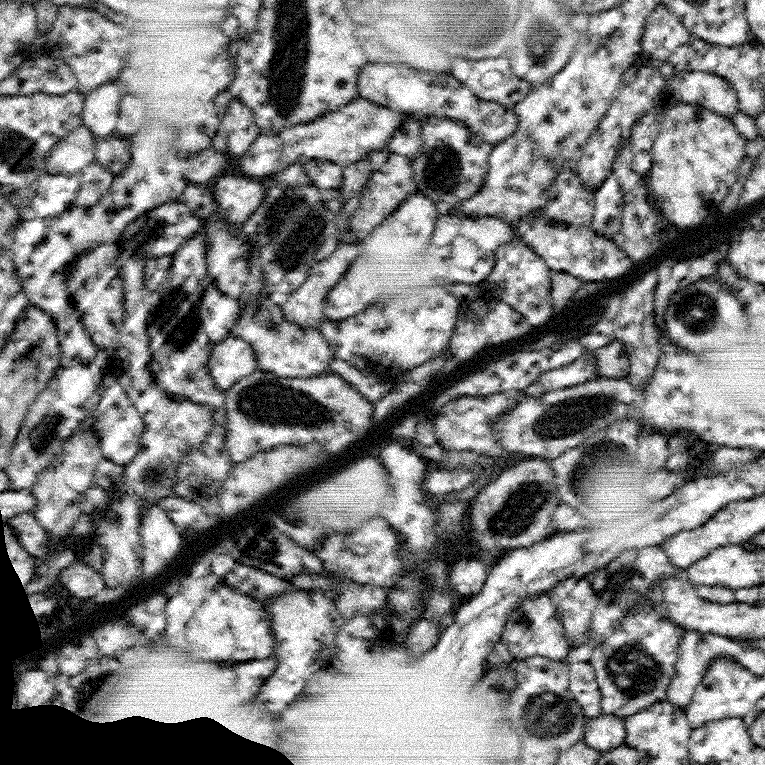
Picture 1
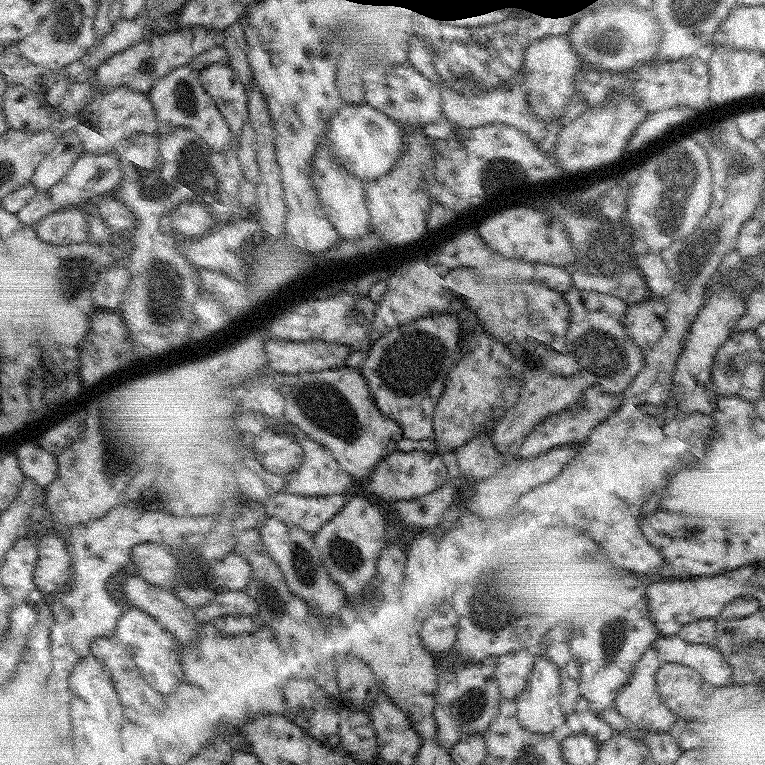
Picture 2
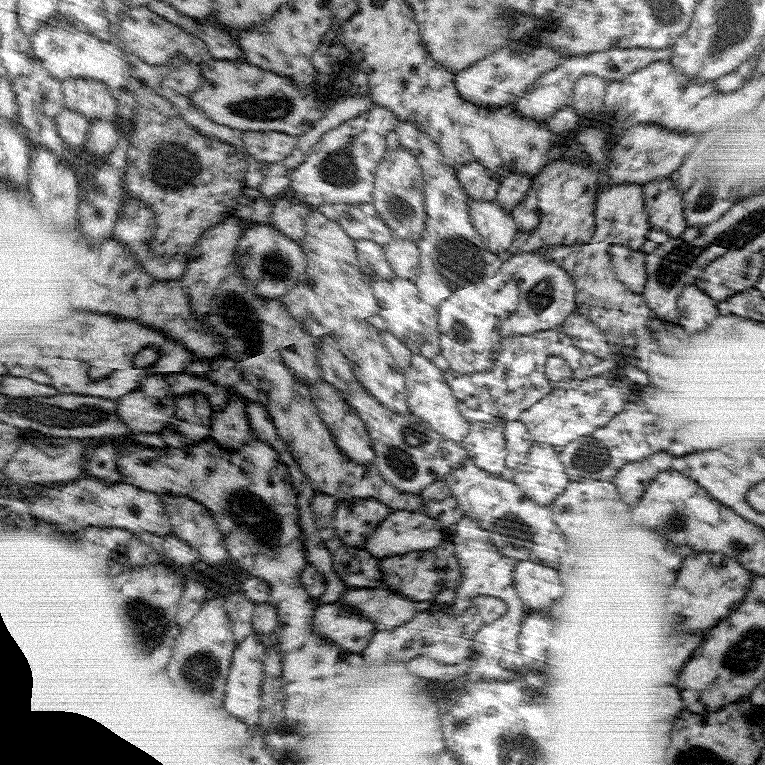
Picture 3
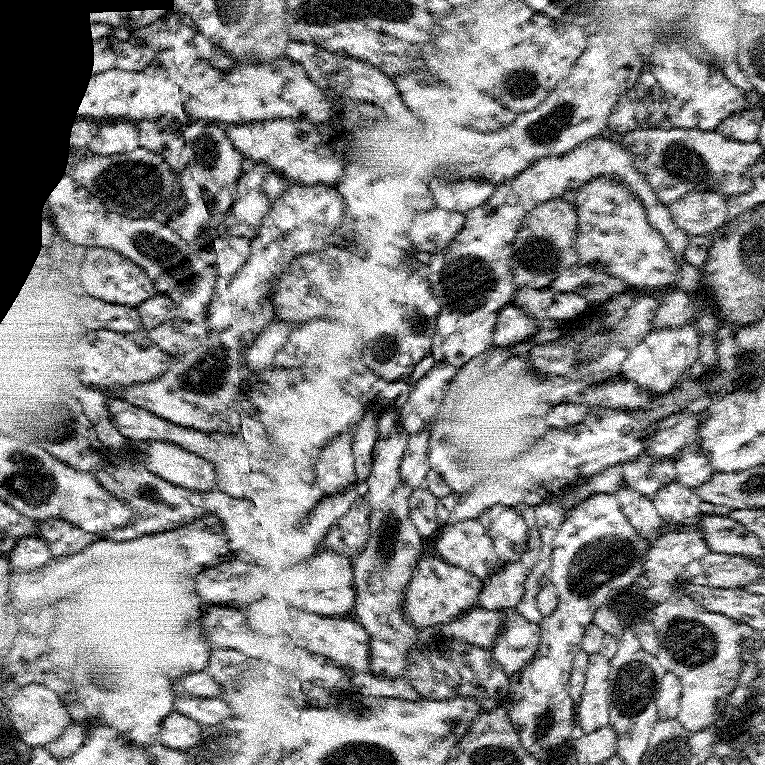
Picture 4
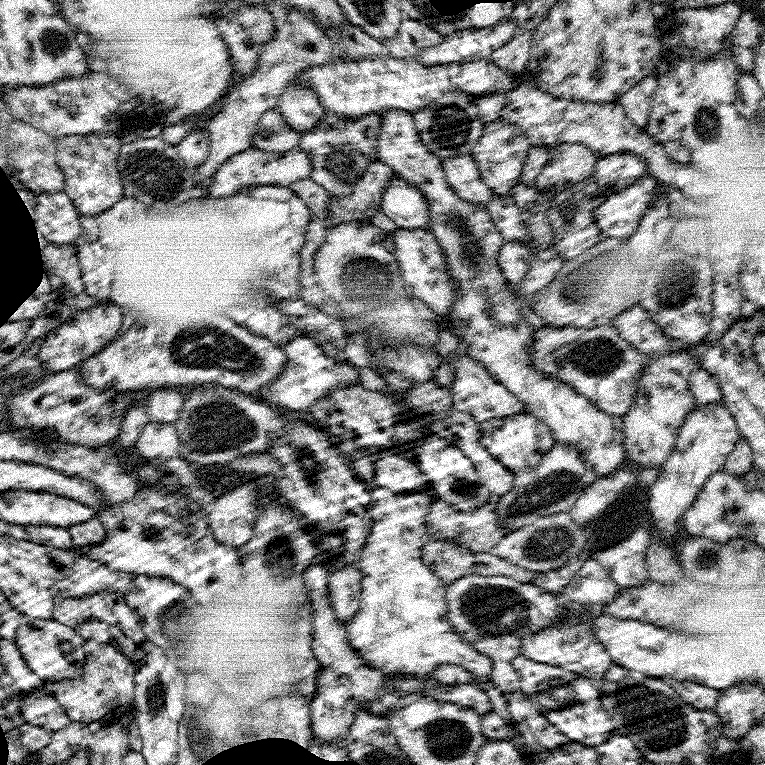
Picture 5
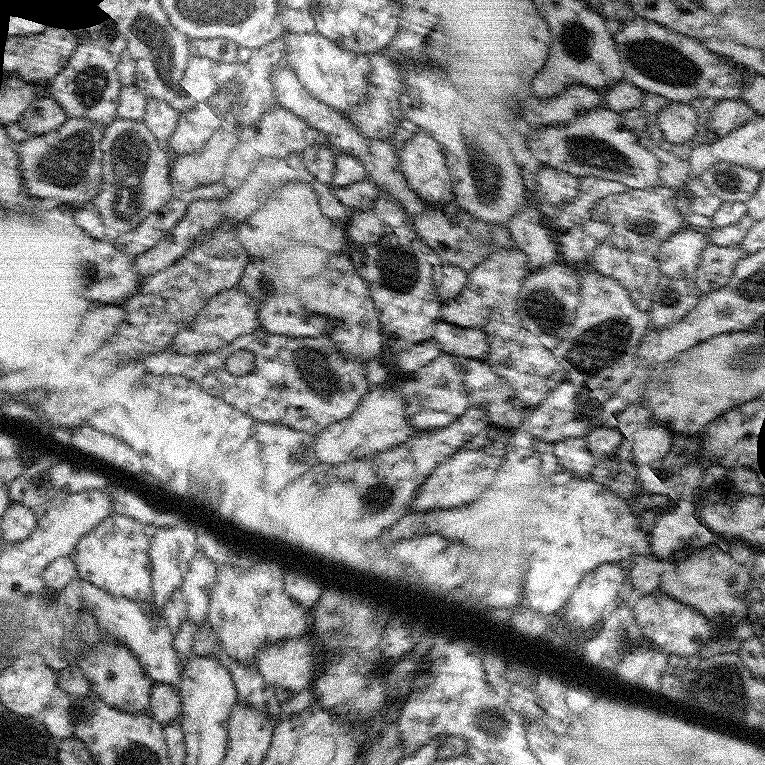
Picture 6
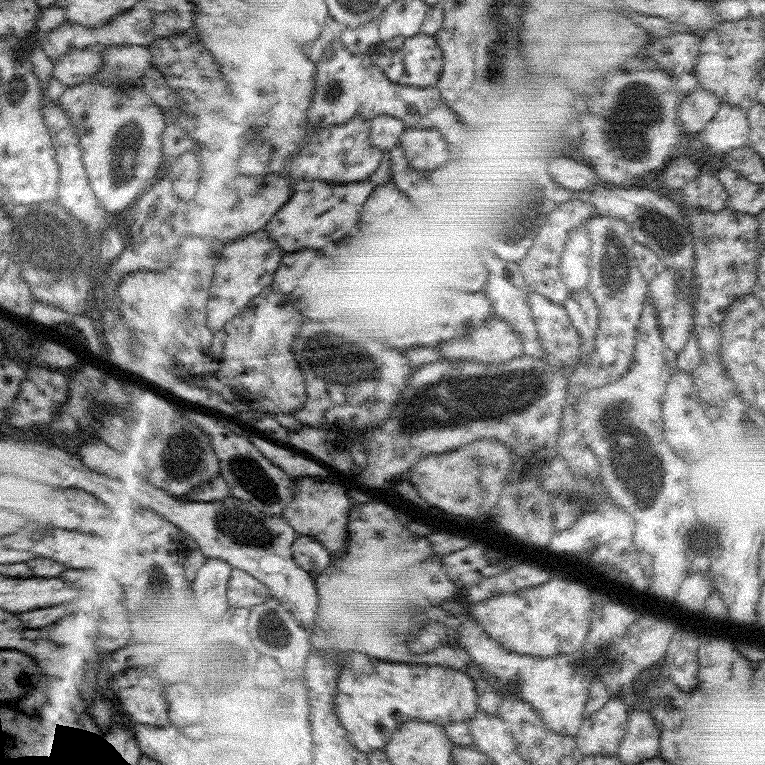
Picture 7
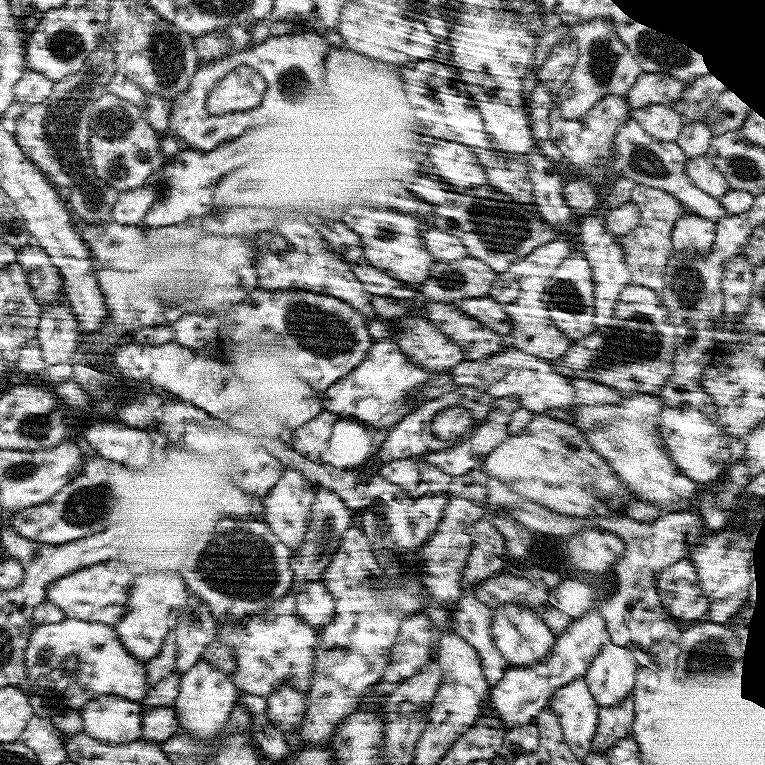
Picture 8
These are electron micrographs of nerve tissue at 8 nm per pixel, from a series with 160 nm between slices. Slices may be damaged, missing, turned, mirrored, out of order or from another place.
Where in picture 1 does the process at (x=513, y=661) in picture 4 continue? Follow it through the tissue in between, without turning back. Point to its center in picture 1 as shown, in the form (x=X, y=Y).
(x=209, y=622)

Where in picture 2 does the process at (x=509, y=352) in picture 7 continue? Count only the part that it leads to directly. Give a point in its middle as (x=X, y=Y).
(x=289, y=357)

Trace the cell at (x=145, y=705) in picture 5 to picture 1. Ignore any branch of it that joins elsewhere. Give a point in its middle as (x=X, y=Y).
(x=661, y=733)

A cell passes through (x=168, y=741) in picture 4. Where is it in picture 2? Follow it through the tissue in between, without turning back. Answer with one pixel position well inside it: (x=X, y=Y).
(x=579, y=752)

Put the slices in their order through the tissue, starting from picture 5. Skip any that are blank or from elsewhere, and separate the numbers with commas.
5, 1, 7, 2, 8, 6, 3, 4

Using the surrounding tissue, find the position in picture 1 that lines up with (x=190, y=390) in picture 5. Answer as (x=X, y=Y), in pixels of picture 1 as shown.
(x=622, y=442)

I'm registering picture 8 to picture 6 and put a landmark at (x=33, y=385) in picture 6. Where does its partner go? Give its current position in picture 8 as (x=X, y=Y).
(x=47, y=378)

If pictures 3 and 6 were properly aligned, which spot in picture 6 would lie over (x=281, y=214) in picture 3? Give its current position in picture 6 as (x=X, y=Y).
(x=542, y=266)

